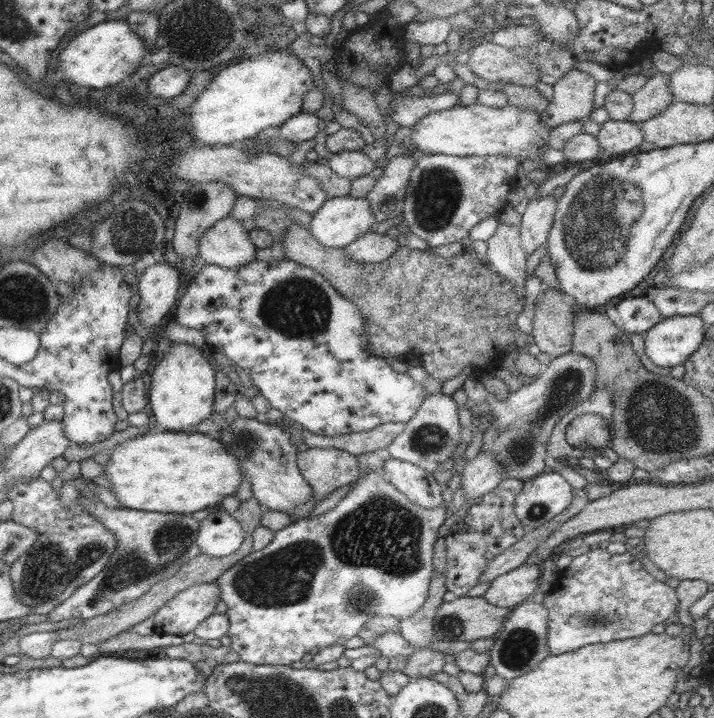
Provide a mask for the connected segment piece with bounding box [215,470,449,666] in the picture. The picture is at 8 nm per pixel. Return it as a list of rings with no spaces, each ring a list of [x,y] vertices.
[[[368,470],[367,472],[362,473],[362,477],[357,478],[356,485],[342,498],[337,504],[335,508],[332,508],[331,511],[328,511],[322,515],[318,515],[314,518],[306,517],[305,519],[300,519],[297,521],[292,521],[290,525],[288,525],[283,530],[280,530],[274,534],[273,540],[266,546],[263,550],[259,552],[252,552],[248,554],[247,558],[242,558],[237,564],[234,564],[231,568],[228,568],[216,581],[215,584],[220,588],[220,599],[228,605],[228,610],[226,610],[226,615],[228,616],[230,627],[228,631],[228,636],[231,638],[231,647],[234,649],[234,652],[238,653],[239,660],[243,660],[244,662],[249,662],[250,664],[257,665],[284,665],[284,666],[292,666],[293,662],[301,661],[302,656],[304,654],[308,654],[308,652],[312,652],[314,649],[318,648],[318,650],[323,649],[325,646],[332,646],[332,644],[344,644],[346,640],[352,638],[352,636],[356,636],[360,630],[364,627],[366,622],[369,622],[372,618],[376,616],[384,616],[398,618],[399,621],[404,618],[411,618],[423,605],[426,601],[426,598],[429,594],[430,589],[430,580],[432,577],[433,568],[433,551],[435,543],[437,542],[437,533],[438,529],[444,522],[446,522],[446,518],[449,518],[446,513],[446,504],[444,501],[440,503],[440,505],[436,506],[435,509],[427,509],[423,506],[418,506],[416,503],[413,503],[403,492],[400,492],[391,482],[388,482],[384,477],[383,471],[374,471]]]

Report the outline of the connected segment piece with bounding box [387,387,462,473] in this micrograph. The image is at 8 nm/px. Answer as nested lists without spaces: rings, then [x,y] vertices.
[[[442,387],[433,394],[428,394],[418,412],[406,423],[405,429],[387,446],[391,457],[415,464],[431,473],[440,471],[438,464],[451,458],[457,446],[462,443],[458,407]]]

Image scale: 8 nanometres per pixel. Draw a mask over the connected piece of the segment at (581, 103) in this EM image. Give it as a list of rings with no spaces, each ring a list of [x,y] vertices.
[[[579,69],[570,70],[556,82],[554,96],[539,114],[544,126],[552,129],[578,120],[588,120],[593,112],[596,80]]]

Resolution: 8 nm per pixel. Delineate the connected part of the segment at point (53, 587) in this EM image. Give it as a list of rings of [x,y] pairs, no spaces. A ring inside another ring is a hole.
[[[38,477],[17,483],[7,494],[13,502],[11,519],[24,527],[32,527],[39,535],[32,549],[10,566],[15,598],[32,607],[31,614],[49,615],[107,566],[117,548],[116,536],[84,508],[84,501],[99,500],[95,492],[80,490],[75,504],[66,506],[60,488],[54,489],[50,482]]]

